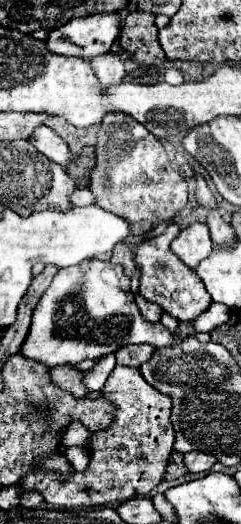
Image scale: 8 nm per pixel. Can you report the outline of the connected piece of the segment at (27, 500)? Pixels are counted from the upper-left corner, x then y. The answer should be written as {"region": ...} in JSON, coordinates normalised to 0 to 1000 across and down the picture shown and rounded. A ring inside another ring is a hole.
{"region":[[[87,931],[87,939],[95,939],[95,947],[87,947],[87,966],[162,969],[178,960],[178,948],[162,939],[112,939],[112,935],[95,935],[95,931]]]}

